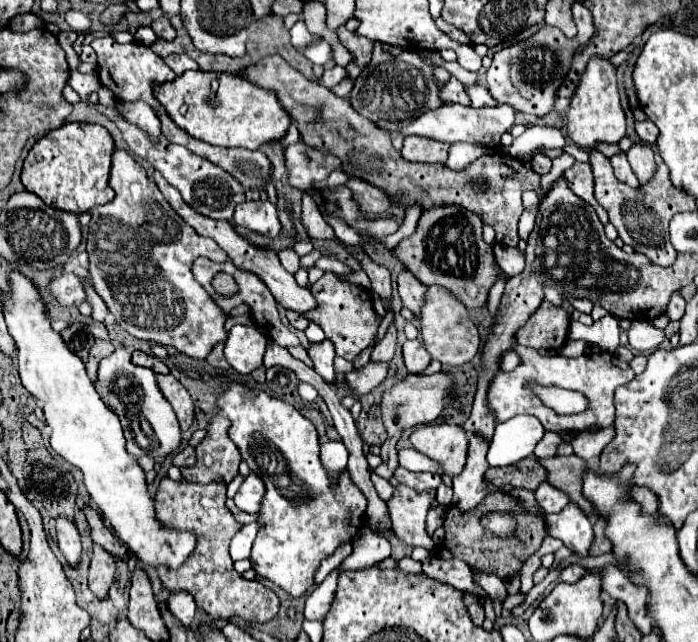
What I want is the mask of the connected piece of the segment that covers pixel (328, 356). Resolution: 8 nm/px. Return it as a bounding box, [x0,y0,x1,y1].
[309,340,337,384]

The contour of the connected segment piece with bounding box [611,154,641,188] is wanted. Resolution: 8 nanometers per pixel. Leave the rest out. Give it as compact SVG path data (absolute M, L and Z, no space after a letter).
M615 154L615 156L611 158L611 166L613 166L613 170L615 170L615 176L617 176L621 182L625 182L627 186L631 186L631 188L641 186L639 180L635 178L635 174L633 174L633 170L631 170L625 154Z

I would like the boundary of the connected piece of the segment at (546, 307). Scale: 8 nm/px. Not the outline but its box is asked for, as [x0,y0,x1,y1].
[517,302,569,350]

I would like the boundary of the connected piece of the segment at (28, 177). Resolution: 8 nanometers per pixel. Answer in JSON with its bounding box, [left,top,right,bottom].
[21,122,115,214]

